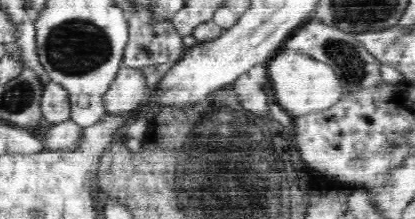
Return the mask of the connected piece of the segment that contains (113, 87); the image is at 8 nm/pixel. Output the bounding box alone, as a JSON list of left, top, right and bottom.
[104,65,151,114]

